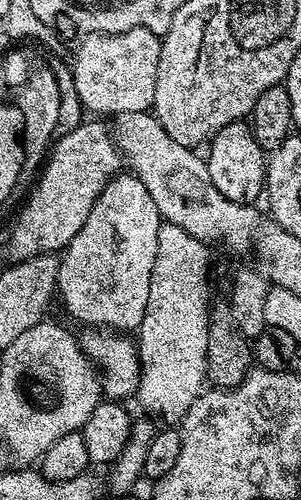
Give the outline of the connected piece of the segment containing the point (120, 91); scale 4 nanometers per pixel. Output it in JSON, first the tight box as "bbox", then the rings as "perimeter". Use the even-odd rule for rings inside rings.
{"bbox":[73,28,161,116],"perimeter":[[[129,28],[129,32],[116,34],[88,34],[82,39],[75,54],[73,69],[77,96],[81,96],[84,111],[95,116],[118,116],[125,112],[148,112],[153,107],[153,92],[157,92],[157,60],[161,60],[160,35],[149,28]]]}

